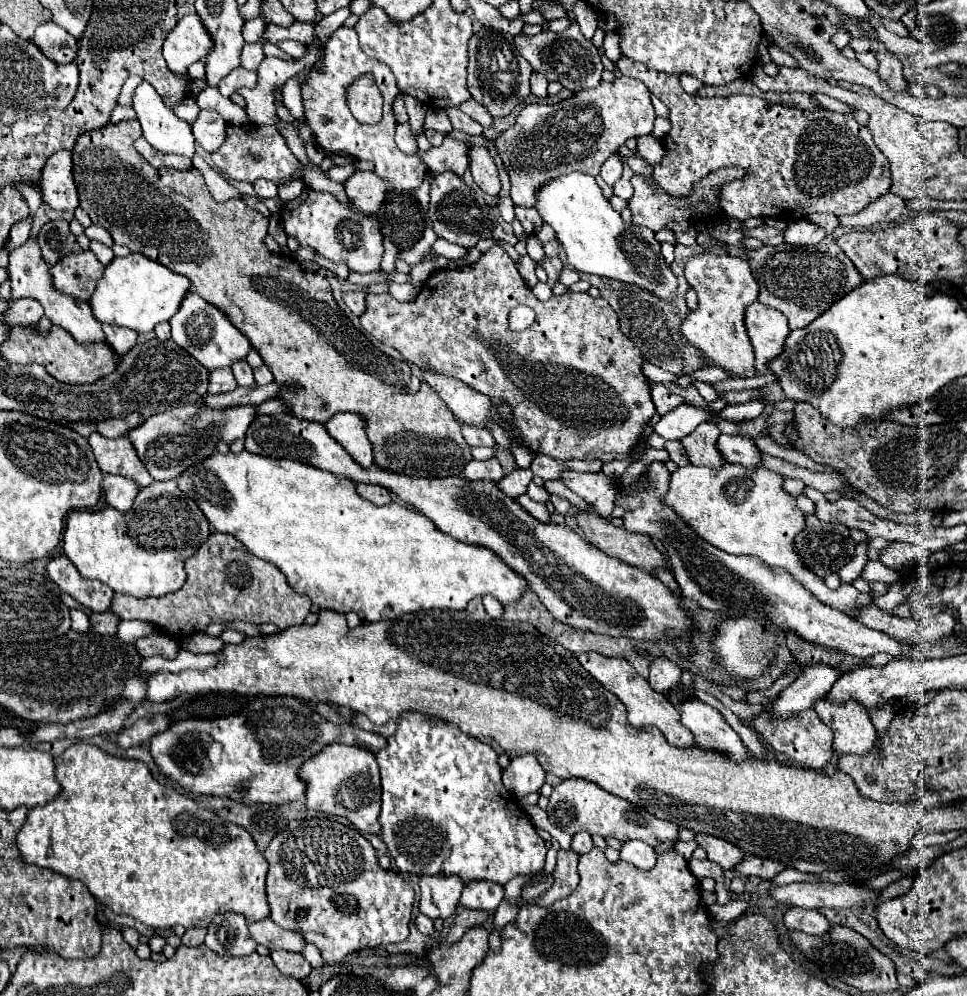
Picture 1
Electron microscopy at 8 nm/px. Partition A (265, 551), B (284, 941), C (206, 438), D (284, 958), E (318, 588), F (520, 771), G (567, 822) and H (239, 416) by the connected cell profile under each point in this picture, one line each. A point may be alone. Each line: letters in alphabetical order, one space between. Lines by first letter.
A E
B
C H
D
F
G

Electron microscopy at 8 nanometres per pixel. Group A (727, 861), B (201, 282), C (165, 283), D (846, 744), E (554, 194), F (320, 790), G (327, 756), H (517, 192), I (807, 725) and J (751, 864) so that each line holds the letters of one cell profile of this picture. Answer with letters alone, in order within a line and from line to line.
A
B
C
D
E
F G
H
I
J

